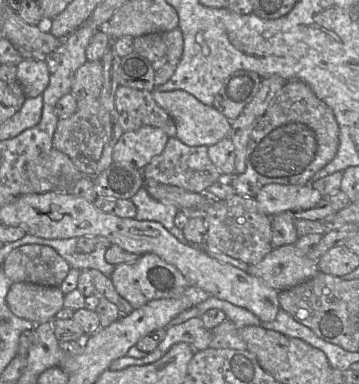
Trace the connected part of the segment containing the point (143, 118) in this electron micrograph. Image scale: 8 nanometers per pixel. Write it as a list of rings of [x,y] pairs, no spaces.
[[[119,86],[115,105],[124,132],[153,126],[161,128],[169,137],[176,137],[174,120],[156,103],[152,92]]]

